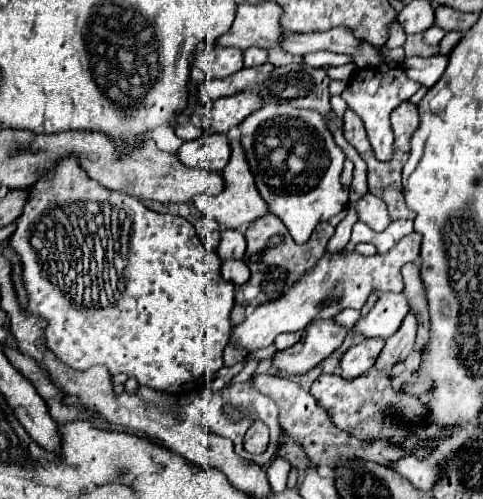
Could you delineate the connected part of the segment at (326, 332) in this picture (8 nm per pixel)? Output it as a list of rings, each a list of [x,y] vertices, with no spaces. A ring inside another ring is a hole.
[[[315,320],[305,328],[303,338],[295,346],[277,352],[273,366],[287,374],[305,374],[337,350],[345,336],[347,330],[335,320]]]

